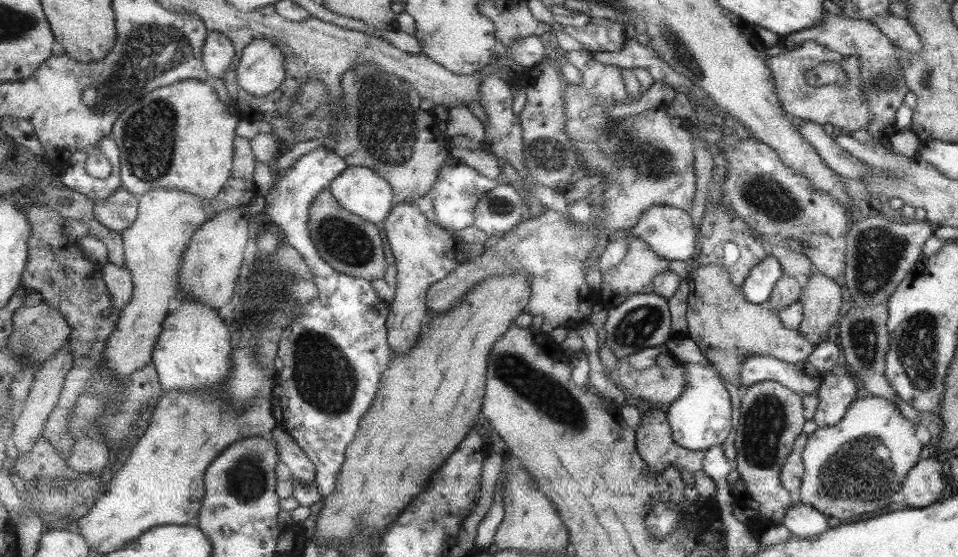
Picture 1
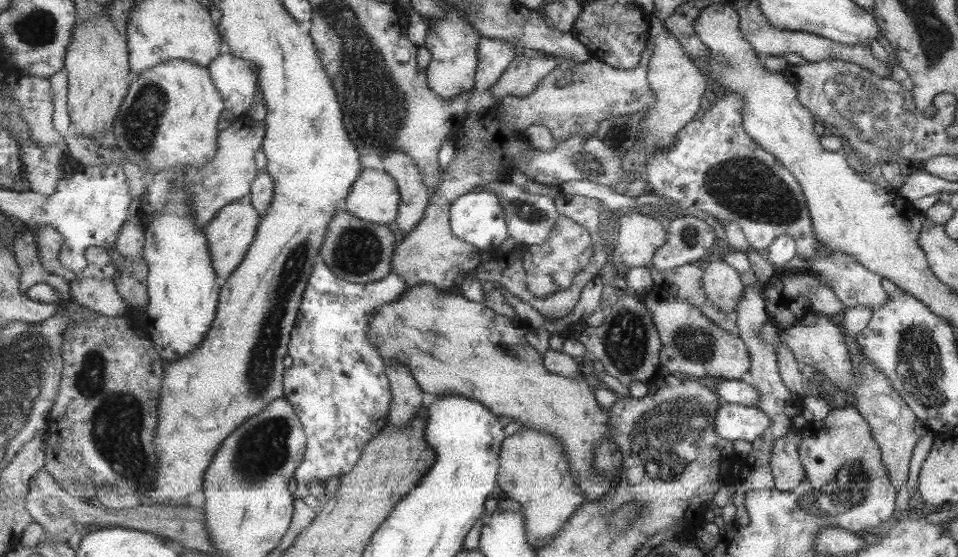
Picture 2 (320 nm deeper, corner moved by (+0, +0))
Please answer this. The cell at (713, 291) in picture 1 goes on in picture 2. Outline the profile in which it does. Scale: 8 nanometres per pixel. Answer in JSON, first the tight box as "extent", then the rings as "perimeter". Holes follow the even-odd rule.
{"extent":[702,258,745,314],"perimeter":[[[718,258],[709,259],[703,269],[702,289],[708,301],[727,314],[734,314],[745,292],[738,271]]]}

